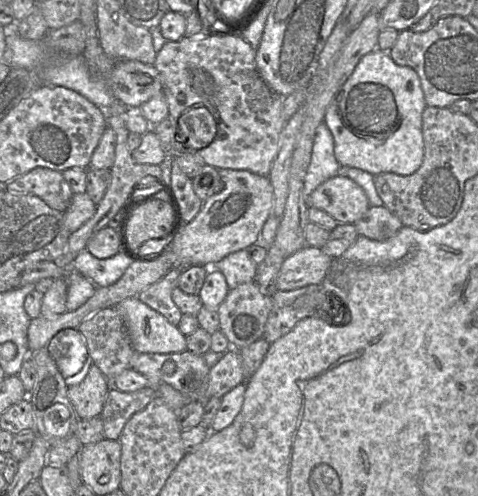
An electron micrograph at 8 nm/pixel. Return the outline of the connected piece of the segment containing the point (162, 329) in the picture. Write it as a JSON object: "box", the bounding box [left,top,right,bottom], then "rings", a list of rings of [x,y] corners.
{"box":[115,297,186,354],"rings":[[[130,297],[115,306],[136,352],[169,354],[186,350],[186,336],[163,315]]]}

